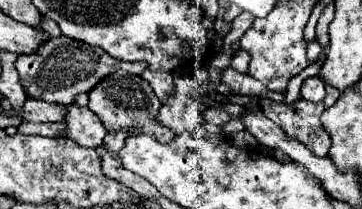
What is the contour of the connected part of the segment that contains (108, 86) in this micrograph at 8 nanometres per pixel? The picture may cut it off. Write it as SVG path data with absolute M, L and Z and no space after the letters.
M118 69L116 73L108 75L102 83L98 83L98 87L94 87L94 91L90 91L90 103L88 107L100 117L100 121L104 123L104 127L108 131L118 131L118 129L130 129L132 133L140 131L140 133L148 133L154 135L161 143L169 143L176 135L170 129L158 125L154 121L158 109L160 109L160 101L154 95L152 87L138 75L130 75L122 69Z

